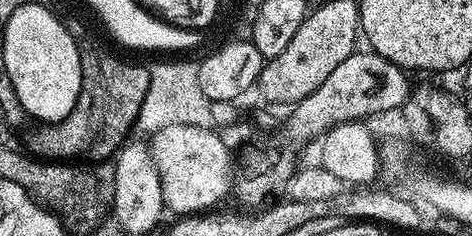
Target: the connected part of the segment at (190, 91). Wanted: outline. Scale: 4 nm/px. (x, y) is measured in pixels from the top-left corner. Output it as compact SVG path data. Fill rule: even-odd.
M160 62L150 69L150 87L135 122L135 129L153 136L167 126L196 125L201 128L213 127L210 100L200 89L199 63Z

